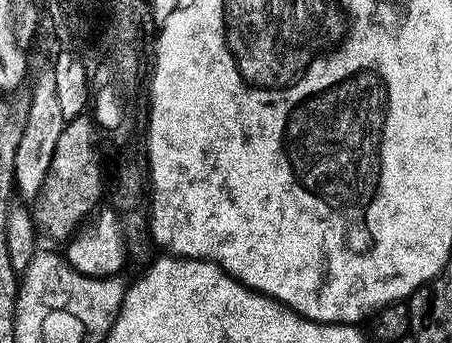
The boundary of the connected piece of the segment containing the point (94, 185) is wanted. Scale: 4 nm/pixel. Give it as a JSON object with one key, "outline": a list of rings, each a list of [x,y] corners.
{"outline":[[[92,117],[70,118],[55,144],[55,154],[51,156],[51,166],[47,168],[43,188],[31,202],[31,217],[36,229],[44,237],[46,234],[49,238],[68,239],[98,209],[101,190],[103,194],[99,131]]]}

